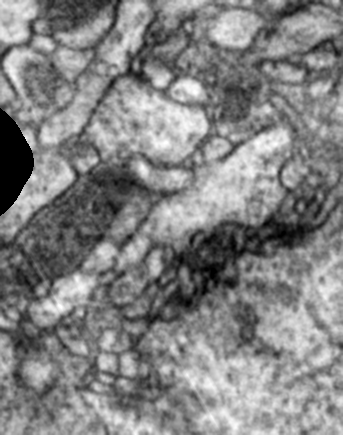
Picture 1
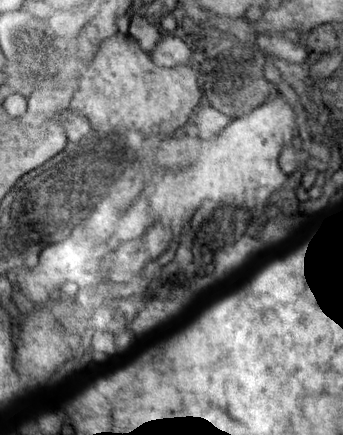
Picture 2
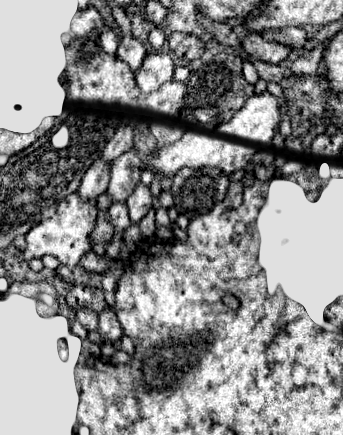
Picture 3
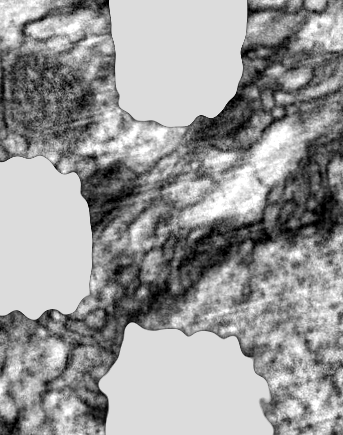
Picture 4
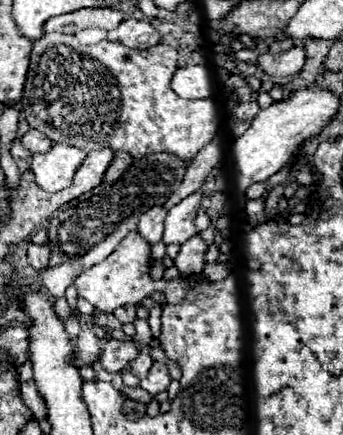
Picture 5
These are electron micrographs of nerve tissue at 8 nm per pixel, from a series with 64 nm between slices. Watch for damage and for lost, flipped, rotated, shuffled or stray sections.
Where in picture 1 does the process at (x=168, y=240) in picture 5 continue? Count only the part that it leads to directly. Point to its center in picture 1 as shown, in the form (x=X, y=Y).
(x=131, y=256)

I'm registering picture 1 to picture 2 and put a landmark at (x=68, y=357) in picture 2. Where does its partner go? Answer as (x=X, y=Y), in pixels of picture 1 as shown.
(x=70, y=374)

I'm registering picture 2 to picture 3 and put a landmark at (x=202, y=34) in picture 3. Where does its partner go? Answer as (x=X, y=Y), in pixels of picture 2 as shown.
(x=216, y=24)

